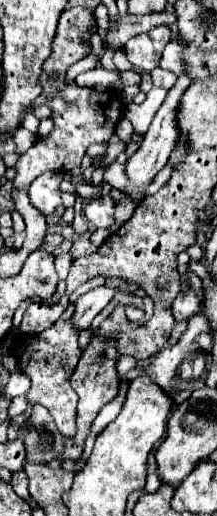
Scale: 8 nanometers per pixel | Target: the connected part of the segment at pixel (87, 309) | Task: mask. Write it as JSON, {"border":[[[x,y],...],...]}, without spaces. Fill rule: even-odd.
{"border":[[[101,285],[101,287],[95,287],[95,289],[87,291],[85,295],[81,295],[81,297],[75,301],[73,323],[75,323],[79,329],[91,327],[91,321],[105,309],[105,305],[107,305],[117,293],[121,293],[117,287]]]}

